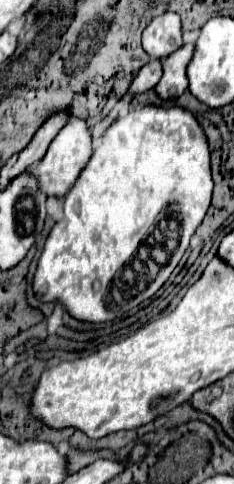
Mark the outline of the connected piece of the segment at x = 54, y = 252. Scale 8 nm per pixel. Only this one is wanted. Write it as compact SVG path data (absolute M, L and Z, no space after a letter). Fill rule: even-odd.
M148 104L116 120L106 130L100 146L94 150L90 162L66 194L64 216L60 224L54 224L44 242L32 280L36 298L42 302L58 302L72 318L88 324L112 322L124 316L124 312L140 306L162 288L180 262L194 230L206 216L212 184L208 142L198 120L188 110L154 108ZM160 214L176 214L176 222L180 222L180 242L176 242L176 250L172 250L168 266L136 266L136 262L140 262L140 258L136 258L136 250L140 250L140 242L148 238L148 230L156 226L156 218L160 218Z

